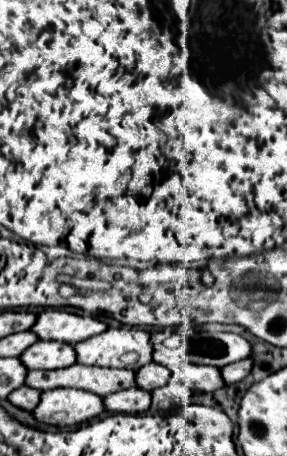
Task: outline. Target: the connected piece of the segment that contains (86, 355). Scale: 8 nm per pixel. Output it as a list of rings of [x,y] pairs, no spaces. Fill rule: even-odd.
[[[116,328],[106,330],[98,336],[92,336],[76,348],[76,362],[88,366],[106,366],[106,368],[140,368],[152,362],[152,344],[150,334],[138,328]],[[134,352],[138,360],[134,364],[124,364],[122,356]]]

